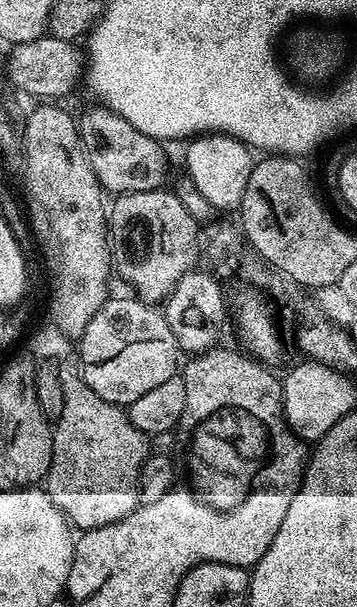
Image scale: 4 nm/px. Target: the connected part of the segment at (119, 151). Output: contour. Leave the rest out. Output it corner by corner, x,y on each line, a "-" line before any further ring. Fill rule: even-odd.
96,105
79,120
80,138
88,150
88,159
105,192
125,195
158,191
165,186
164,178
168,175
168,155
164,152
165,144
152,139
146,133
136,131
126,117

